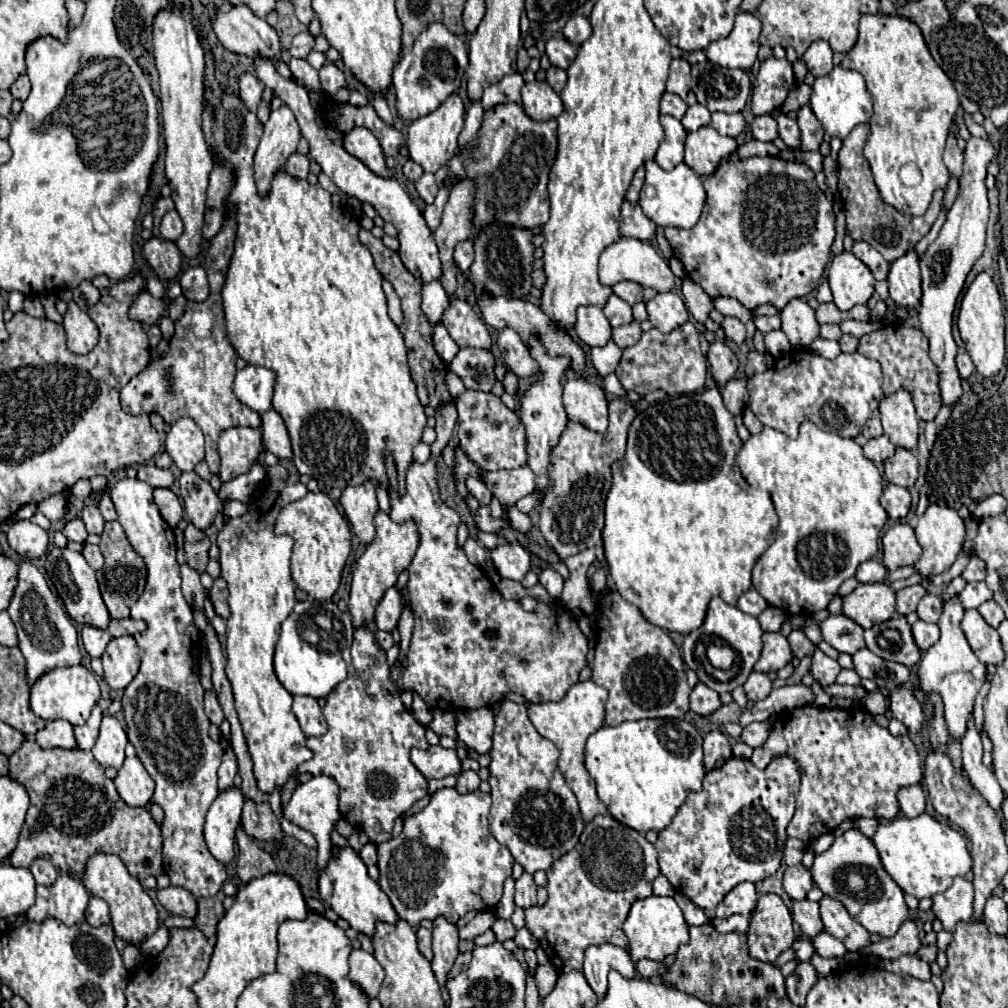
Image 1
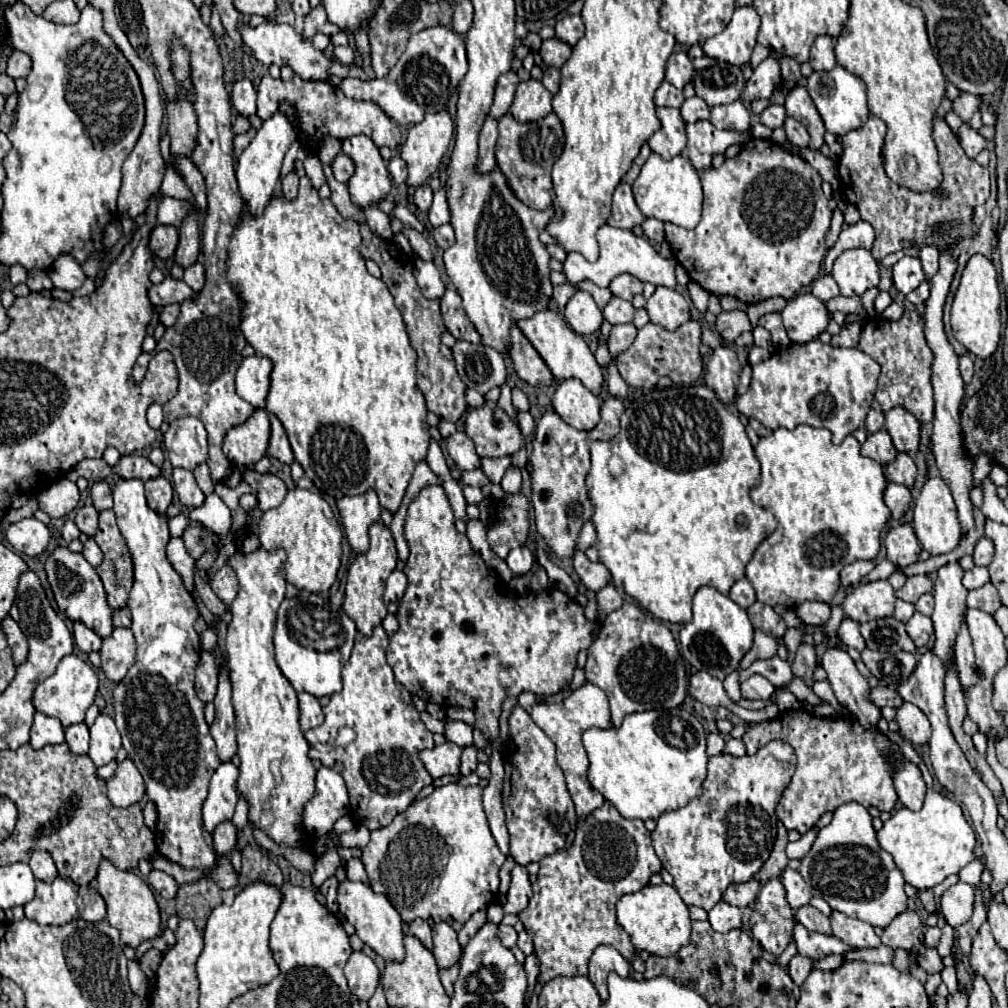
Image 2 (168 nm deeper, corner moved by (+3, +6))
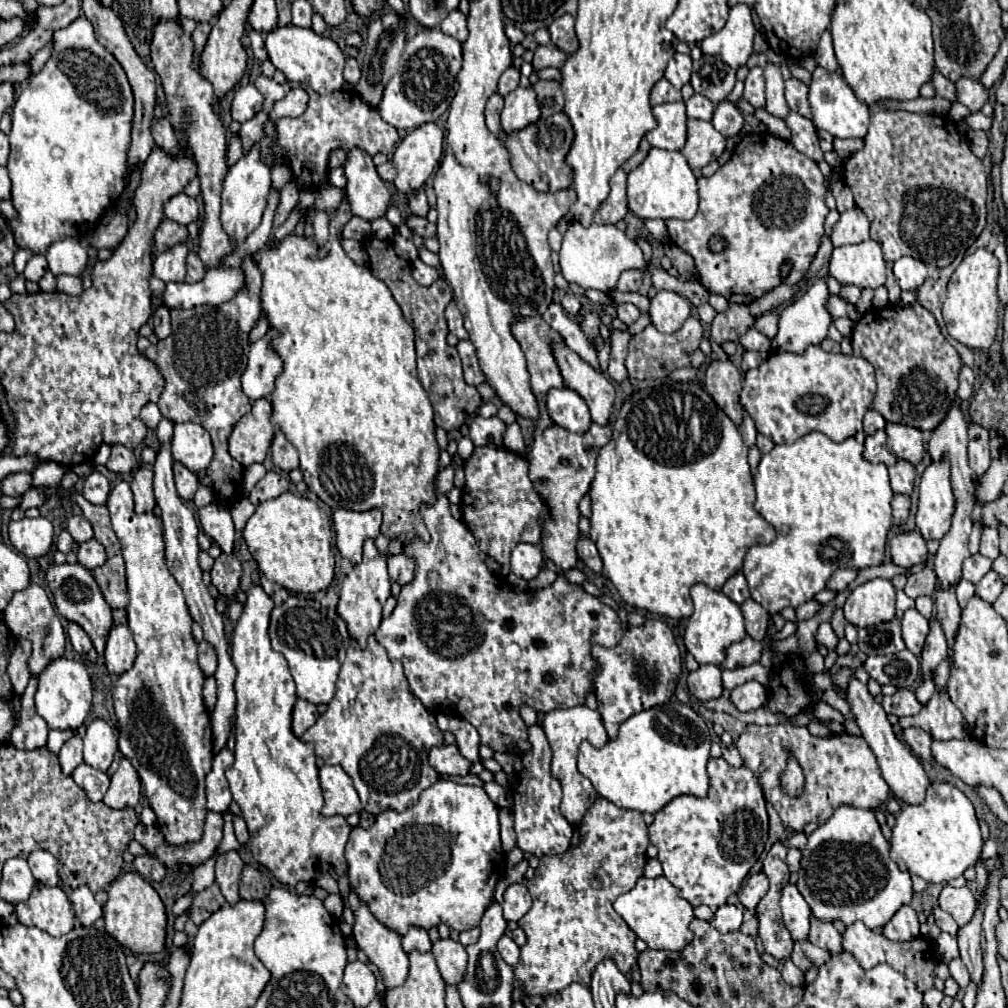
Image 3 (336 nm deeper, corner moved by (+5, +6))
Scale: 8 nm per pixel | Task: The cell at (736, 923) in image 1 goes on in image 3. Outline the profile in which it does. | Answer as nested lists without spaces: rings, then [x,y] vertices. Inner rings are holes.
[[[723,904],[723,906],[719,906],[717,912],[715,912],[715,916],[711,918],[711,926],[715,930],[719,930],[721,934],[739,930],[741,922],[743,922],[743,912],[735,904]]]

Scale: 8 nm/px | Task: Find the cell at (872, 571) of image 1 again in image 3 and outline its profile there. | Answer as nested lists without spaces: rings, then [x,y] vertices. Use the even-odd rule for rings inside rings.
[[[841,568],[841,570],[835,570],[835,572],[831,574],[831,578],[829,578],[829,586],[827,586],[827,588],[839,592],[839,590],[847,588],[849,582],[853,582],[855,578],[857,578],[857,570],[853,570],[853,568]]]

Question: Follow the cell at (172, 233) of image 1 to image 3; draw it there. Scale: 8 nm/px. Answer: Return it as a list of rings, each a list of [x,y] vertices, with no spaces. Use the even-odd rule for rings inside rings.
[[[177,194],[173,198],[169,198],[163,206],[163,212],[165,212],[165,218],[177,222],[177,224],[191,224],[197,220],[199,216],[199,204],[195,198],[189,198],[185,194]]]

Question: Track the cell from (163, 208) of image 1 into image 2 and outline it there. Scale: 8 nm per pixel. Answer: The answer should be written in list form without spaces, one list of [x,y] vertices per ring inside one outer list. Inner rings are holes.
[[[167,168],[167,172],[165,172],[163,184],[161,184],[161,194],[193,202],[193,194],[191,194],[189,186],[183,182],[183,178],[179,178],[179,174],[173,168]]]

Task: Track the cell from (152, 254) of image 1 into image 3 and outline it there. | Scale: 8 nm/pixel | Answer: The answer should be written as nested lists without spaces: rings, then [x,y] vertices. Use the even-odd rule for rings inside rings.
[[[167,218],[155,230],[155,248],[157,248],[157,252],[165,252],[171,246],[175,246],[177,242],[187,242],[187,240],[189,240],[187,228],[173,222],[173,220],[167,220]]]

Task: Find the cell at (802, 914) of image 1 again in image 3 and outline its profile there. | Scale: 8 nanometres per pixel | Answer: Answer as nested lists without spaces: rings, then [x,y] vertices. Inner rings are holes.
[[[811,916],[811,932],[809,932],[809,942],[829,950],[831,954],[839,954],[841,948],[841,934],[833,928],[833,924],[823,922],[815,916]]]

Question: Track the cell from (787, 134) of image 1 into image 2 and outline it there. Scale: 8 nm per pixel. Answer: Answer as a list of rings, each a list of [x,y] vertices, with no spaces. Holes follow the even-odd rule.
[[[795,118],[785,120],[785,130],[787,130],[787,140],[797,146],[797,148],[807,148],[809,146],[809,134],[801,122]]]

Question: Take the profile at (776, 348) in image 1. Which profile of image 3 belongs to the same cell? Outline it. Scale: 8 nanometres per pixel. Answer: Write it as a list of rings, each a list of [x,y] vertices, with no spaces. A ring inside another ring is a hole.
[[[749,328],[749,330],[739,338],[739,342],[741,342],[741,346],[743,346],[745,350],[755,350],[755,352],[759,352],[761,356],[767,356],[767,354],[771,352],[771,340],[769,340],[765,334],[761,334],[757,328]]]

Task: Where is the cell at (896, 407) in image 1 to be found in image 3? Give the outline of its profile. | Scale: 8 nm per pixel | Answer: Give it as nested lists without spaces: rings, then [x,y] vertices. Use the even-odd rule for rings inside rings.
[[[887,422],[885,432],[887,432],[887,446],[897,458],[903,458],[911,464],[921,462],[921,458],[925,454],[921,430],[917,430],[913,426],[905,426],[905,424]]]

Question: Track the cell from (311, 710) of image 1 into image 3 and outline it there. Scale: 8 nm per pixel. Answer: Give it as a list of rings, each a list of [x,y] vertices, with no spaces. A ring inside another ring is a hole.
[[[299,698],[295,702],[295,708],[293,708],[293,732],[295,732],[295,736],[301,736],[307,728],[311,728],[315,724],[317,716],[319,716],[317,706]]]

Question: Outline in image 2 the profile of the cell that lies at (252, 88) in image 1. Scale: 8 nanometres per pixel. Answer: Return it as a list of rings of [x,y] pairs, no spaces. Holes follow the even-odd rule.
[[[243,78],[243,80],[237,80],[235,86],[233,86],[233,92],[231,92],[231,102],[233,102],[233,108],[249,118],[255,114],[255,100],[257,100],[257,92],[251,84],[251,80]]]

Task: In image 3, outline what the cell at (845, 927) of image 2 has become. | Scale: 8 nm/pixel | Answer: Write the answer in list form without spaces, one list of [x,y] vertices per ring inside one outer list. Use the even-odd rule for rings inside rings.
[[[853,922],[851,926],[845,928],[843,936],[843,950],[853,954],[855,960],[865,968],[873,968],[877,964],[889,964],[893,970],[903,972],[907,978],[911,978],[921,992],[933,988],[933,976],[935,976],[935,966],[937,966],[937,954],[935,954],[935,944],[933,940],[927,938],[915,938],[911,942],[891,942],[883,934],[877,934],[869,930],[863,922]]]

